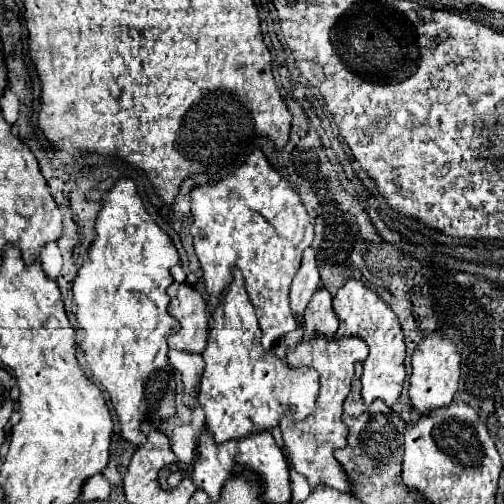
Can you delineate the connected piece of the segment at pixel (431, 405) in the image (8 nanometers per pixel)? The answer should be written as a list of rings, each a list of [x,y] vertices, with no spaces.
[[[432,331],[428,337],[424,337],[414,355],[412,355],[412,375],[410,375],[410,401],[414,409],[424,415],[430,413],[432,409],[446,407],[456,389],[458,389],[458,379],[460,379],[460,353],[454,345],[452,339],[444,337],[440,331]]]

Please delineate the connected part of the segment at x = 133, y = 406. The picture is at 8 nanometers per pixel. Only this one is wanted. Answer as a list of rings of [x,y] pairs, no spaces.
[[[116,181],[104,195],[104,207],[96,221],[96,239],[88,249],[88,259],[78,269],[72,291],[86,365],[110,393],[120,417],[122,437],[134,445],[146,442],[140,426],[148,415],[152,415],[152,421],[174,415],[176,375],[166,357],[166,341],[178,331],[180,323],[166,311],[166,289],[174,283],[170,267],[178,261],[180,255],[172,239],[144,209],[134,181]]]

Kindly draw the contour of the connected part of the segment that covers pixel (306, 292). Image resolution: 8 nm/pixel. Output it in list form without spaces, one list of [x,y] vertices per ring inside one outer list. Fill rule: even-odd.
[[[308,247],[302,255],[300,271],[296,273],[292,287],[290,287],[290,305],[294,313],[304,313],[308,301],[312,299],[314,291],[320,287],[320,275],[318,275],[318,263],[316,263],[316,251]]]

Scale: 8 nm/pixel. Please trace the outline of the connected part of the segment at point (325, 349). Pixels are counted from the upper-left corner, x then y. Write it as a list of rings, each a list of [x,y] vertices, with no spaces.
[[[354,335],[342,337],[342,339],[310,337],[308,341],[300,341],[296,347],[288,347],[286,351],[286,361],[290,363],[290,367],[308,365],[320,373],[320,393],[318,393],[318,403],[314,411],[304,421],[290,419],[290,415],[286,415],[286,419],[282,419],[280,423],[284,445],[292,457],[292,465],[298,473],[302,473],[308,479],[310,487],[316,487],[322,483],[342,493],[352,493],[354,485],[350,483],[348,475],[342,471],[340,463],[336,461],[334,449],[346,447],[348,429],[340,419],[342,403],[346,395],[350,393],[350,381],[354,377],[354,363],[364,361],[366,355],[368,355],[368,347],[364,339],[358,339]]]

